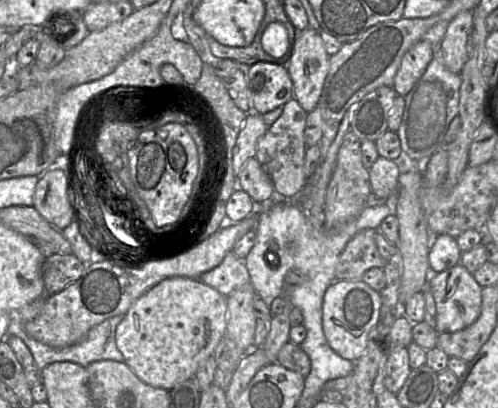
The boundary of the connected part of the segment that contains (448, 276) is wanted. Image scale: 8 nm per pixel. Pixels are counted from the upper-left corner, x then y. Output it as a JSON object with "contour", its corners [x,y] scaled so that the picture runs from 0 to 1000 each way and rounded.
{"contour":[[[924,645],[884,669],[867,669],[857,706],[876,745],[876,811],[880,816],[918,814],[942,801],[966,767],[968,706]]]}

